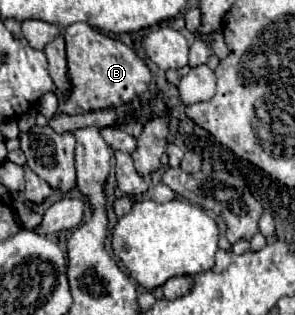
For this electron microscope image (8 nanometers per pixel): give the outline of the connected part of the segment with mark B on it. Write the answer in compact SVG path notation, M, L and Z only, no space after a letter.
M76 22L64 28L66 40L66 62L68 62L68 82L70 92L66 98L58 100L58 112L82 114L92 110L118 108L134 98L142 96L150 84L148 66L120 40L114 40L86 22Z

